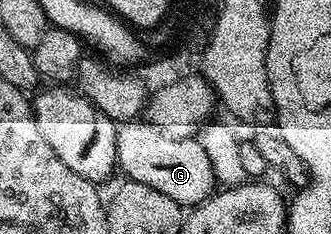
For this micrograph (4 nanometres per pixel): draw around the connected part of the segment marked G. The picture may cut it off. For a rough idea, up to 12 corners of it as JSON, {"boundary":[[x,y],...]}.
{"boundary":[[152,123],[116,130],[116,164],[127,180],[181,207],[217,192],[195,136]]}

